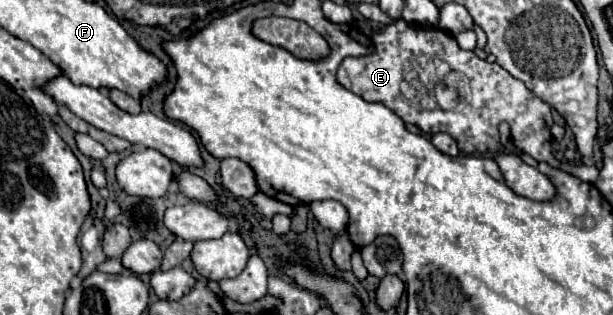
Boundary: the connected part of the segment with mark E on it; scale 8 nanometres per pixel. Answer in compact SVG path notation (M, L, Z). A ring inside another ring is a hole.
M403 18L393 20L391 24L383 26L381 30L371 34L371 40L375 44L375 52L369 56L347 57L337 70L337 80L347 90L355 92L367 102L379 102L391 108L399 118L405 122L411 122L419 126L427 134L447 132L457 144L463 154L497 154L501 150L499 140L499 124L507 122L511 136L509 142L515 150L529 154L537 162L547 162L551 166L559 166L551 152L551 106L543 102L537 94L533 94L521 80L513 78L507 70L503 70L499 64L489 64L487 60L481 60L475 56L475 52L459 48L457 40L439 28L421 28L405 22ZM435 59L444 60L450 65L450 72L439 80L446 86L456 89L456 76L467 74L471 80L471 92L473 100L463 110L417 110L413 108L403 92L403 72L409 62L421 60L423 64Z

